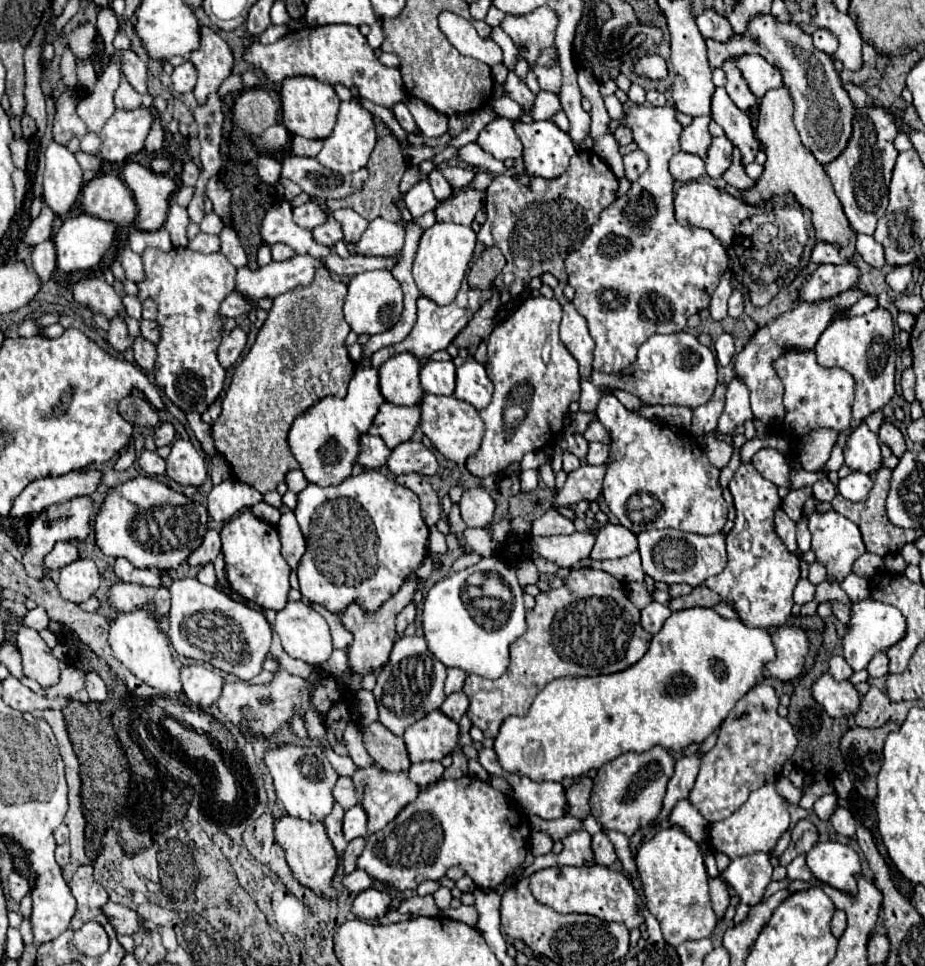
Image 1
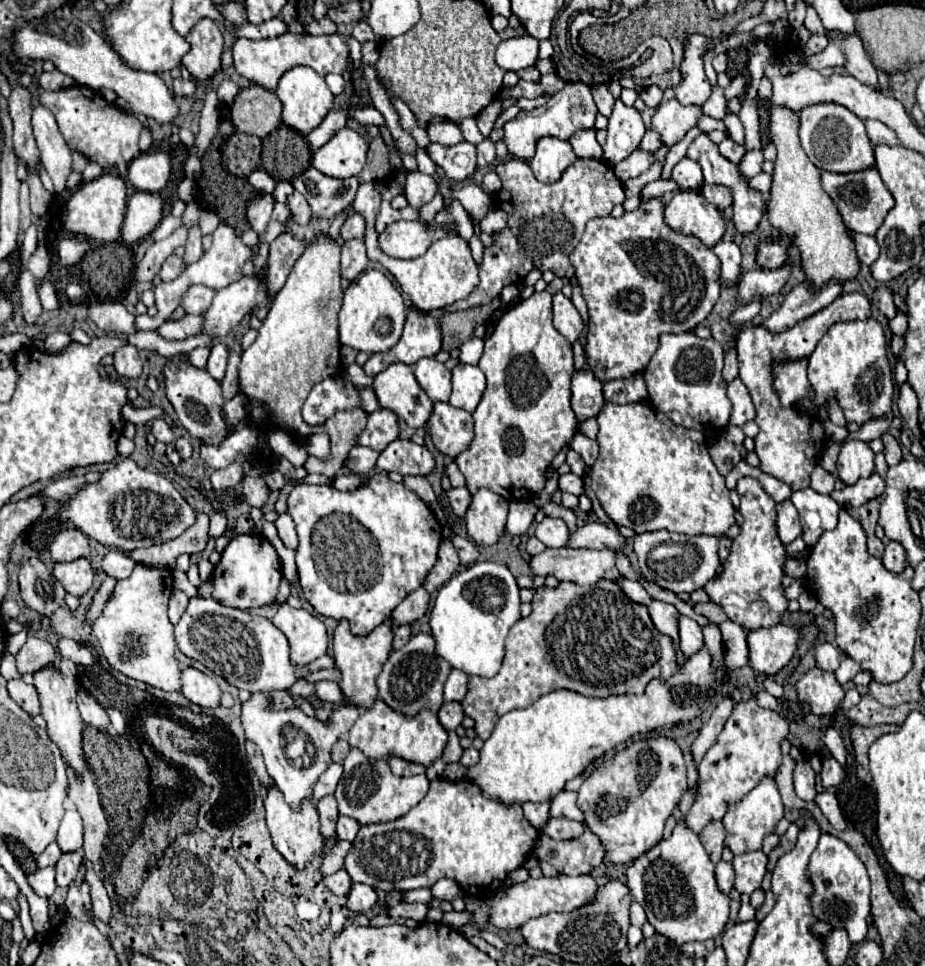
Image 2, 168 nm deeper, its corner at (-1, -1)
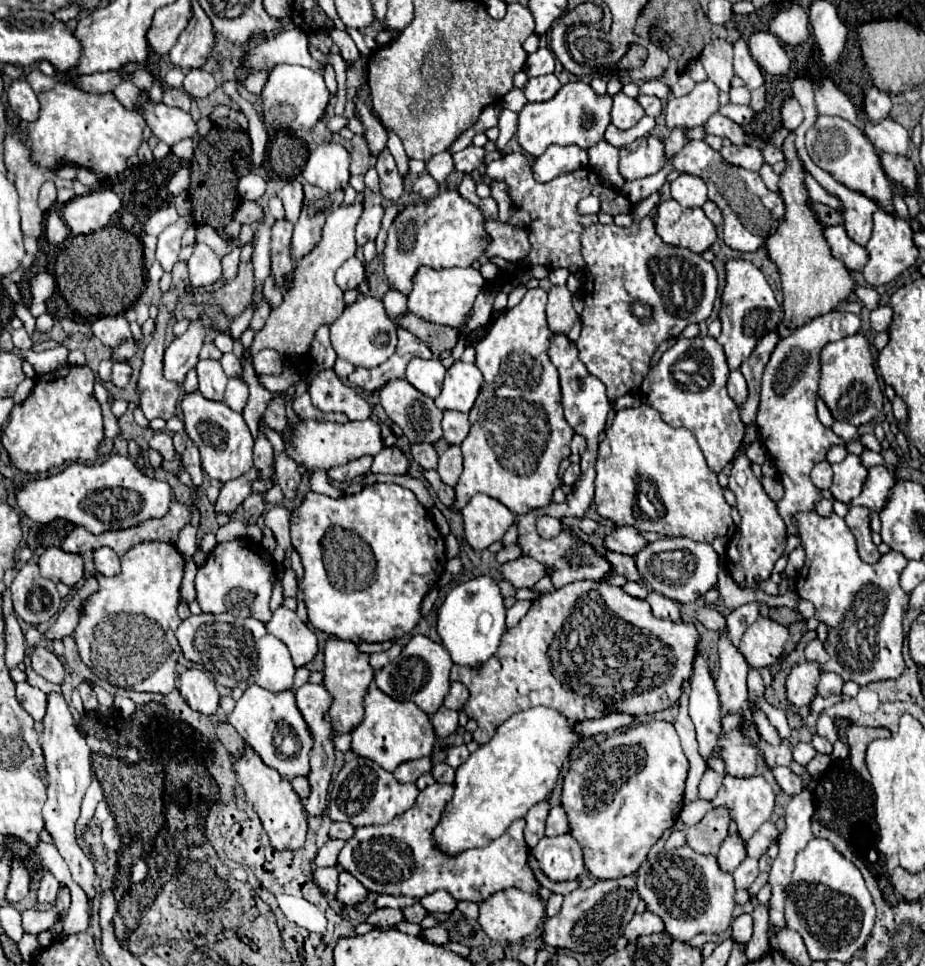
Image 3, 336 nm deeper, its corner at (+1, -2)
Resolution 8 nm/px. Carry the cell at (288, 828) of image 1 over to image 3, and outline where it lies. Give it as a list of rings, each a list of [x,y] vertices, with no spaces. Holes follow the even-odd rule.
[[[250,747],[246,749],[246,757],[234,761],[234,769],[236,769],[238,779],[244,785],[248,801],[254,805],[254,809],[270,837],[270,845],[276,851],[288,851],[288,849],[294,851],[294,849],[304,847],[306,831],[308,831],[308,815],[302,807],[300,797],[292,789],[292,785],[288,781],[284,781],[276,769],[270,769],[268,765],[264,765],[262,759]]]

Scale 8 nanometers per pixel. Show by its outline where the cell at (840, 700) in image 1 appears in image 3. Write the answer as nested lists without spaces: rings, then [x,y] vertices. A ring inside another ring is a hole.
[[[812,661],[796,665],[786,681],[788,701],[794,707],[808,707],[812,699],[818,695],[818,681],[820,681],[820,665]]]

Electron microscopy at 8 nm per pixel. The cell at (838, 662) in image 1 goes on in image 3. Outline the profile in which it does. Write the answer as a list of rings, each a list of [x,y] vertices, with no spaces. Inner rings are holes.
[[[814,639],[814,641],[810,641],[810,643],[808,643],[808,647],[806,647],[806,659],[808,659],[808,661],[816,661],[816,663],[824,665],[824,663],[830,659],[830,655],[826,653],[824,643],[822,643],[822,641],[818,641],[818,639]]]

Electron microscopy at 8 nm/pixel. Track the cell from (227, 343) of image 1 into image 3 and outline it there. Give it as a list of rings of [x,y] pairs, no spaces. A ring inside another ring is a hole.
[[[206,359],[206,361],[198,361],[196,365],[198,371],[198,383],[200,383],[200,393],[208,399],[214,401],[222,401],[222,393],[226,389],[228,377],[220,365],[220,361],[214,359]]]

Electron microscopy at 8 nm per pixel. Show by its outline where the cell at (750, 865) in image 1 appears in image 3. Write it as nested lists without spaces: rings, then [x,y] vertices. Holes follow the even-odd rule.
[[[746,857],[746,859],[738,865],[738,869],[734,871],[736,889],[746,889],[746,891],[748,891],[756,877],[758,877],[758,859]]]

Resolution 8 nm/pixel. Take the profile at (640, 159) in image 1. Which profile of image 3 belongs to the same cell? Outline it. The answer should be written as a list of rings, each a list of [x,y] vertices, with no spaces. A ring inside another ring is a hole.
[[[644,135],[620,149],[618,171],[626,181],[658,173],[666,165],[664,143],[658,137]]]

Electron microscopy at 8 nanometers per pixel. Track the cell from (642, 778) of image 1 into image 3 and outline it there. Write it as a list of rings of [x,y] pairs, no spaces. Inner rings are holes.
[[[648,721],[648,723],[642,723],[638,727],[632,727],[632,729],[624,731],[624,733],[620,733],[620,735],[608,737],[604,743],[592,747],[586,755],[582,755],[582,757],[578,757],[578,759],[572,761],[570,771],[568,771],[568,775],[564,777],[564,783],[562,783],[562,807],[568,813],[570,835],[576,837],[576,841],[582,845],[586,869],[594,877],[598,877],[598,879],[618,879],[618,877],[626,877],[626,875],[632,875],[632,873],[638,871],[638,867],[646,859],[650,847],[662,837],[662,833],[674,823],[676,815],[680,813],[680,809],[682,809],[682,797],[684,797],[684,781],[686,781],[686,775],[688,775],[688,759],[686,759],[682,747],[680,747],[680,739],[678,739],[672,723],[668,723],[668,721]]]

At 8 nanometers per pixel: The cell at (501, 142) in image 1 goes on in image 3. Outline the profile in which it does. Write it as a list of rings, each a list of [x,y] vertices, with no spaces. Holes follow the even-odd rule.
[[[566,83],[562,85],[562,89],[556,93],[554,99],[524,105],[524,109],[518,113],[518,131],[516,131],[518,143],[526,153],[534,157],[542,155],[546,147],[554,143],[590,149],[604,137],[604,131],[610,125],[610,107],[612,107],[610,95],[596,97],[596,93],[592,93],[592,87],[588,83]]]

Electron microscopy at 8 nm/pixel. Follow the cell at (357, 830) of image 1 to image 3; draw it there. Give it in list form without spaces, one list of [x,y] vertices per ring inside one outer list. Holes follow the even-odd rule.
[[[332,823],[330,837],[332,839],[350,839],[354,833],[354,827],[350,823]]]

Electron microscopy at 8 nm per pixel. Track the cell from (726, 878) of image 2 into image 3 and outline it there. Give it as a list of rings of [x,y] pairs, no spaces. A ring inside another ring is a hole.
[[[728,835],[720,847],[720,853],[716,855],[718,865],[724,873],[734,873],[734,869],[742,863],[744,857],[746,857],[746,849],[738,835]]]

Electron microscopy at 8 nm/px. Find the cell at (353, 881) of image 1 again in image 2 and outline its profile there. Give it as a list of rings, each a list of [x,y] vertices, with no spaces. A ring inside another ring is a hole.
[[[338,870],[330,876],[324,876],[322,878],[322,884],[326,886],[326,890],[330,890],[332,894],[336,896],[346,896],[350,892],[350,886],[352,886],[352,880],[350,876],[344,872],[344,870]]]

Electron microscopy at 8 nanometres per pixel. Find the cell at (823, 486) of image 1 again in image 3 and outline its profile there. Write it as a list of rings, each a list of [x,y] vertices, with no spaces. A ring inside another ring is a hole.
[[[822,461],[812,469],[812,483],[818,489],[830,489],[830,485],[832,485],[832,467],[830,467],[828,461]]]

